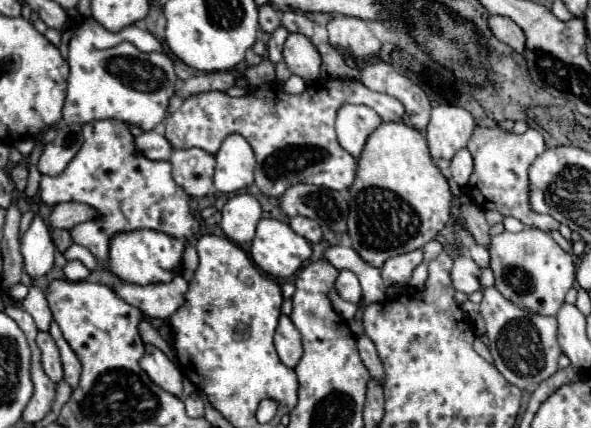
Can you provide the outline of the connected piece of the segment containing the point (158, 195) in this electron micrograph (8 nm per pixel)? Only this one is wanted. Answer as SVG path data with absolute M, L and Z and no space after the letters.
M116 119L92 121L82 125L82 133L84 145L64 173L56 177L44 175L40 181L40 201L48 207L62 201L74 201L88 203L104 215L104 219L96 219L96 223L78 223L70 229L74 243L86 247L100 265L106 265L110 239L116 233L154 229L180 241L190 241L198 233L200 223L190 211L190 197L172 179L172 165L140 155L134 147L134 135L130 133L128 123Z

